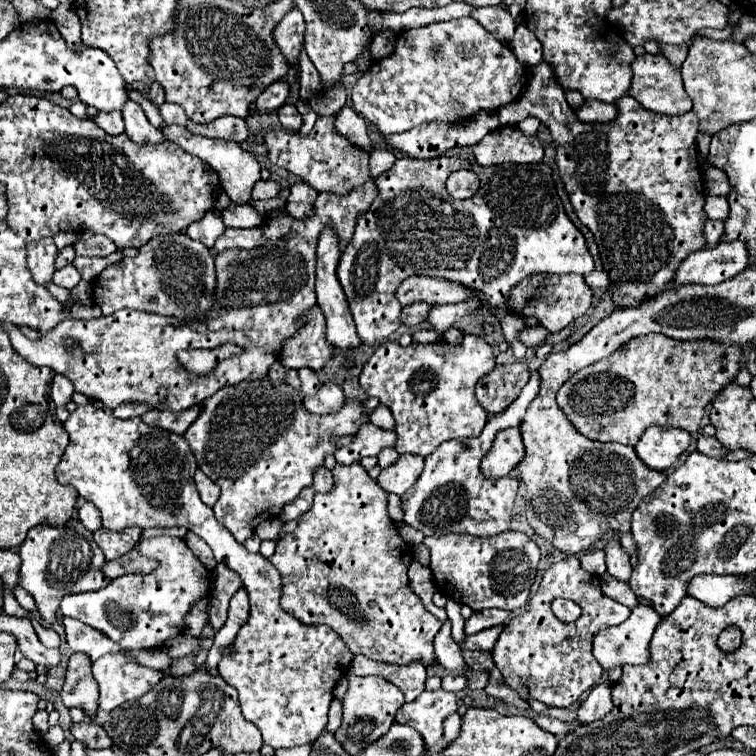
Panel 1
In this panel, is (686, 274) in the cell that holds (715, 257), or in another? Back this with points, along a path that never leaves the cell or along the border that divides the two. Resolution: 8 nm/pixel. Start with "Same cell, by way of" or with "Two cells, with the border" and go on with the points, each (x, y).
Same cell, by way of (709, 257), (694, 274)

